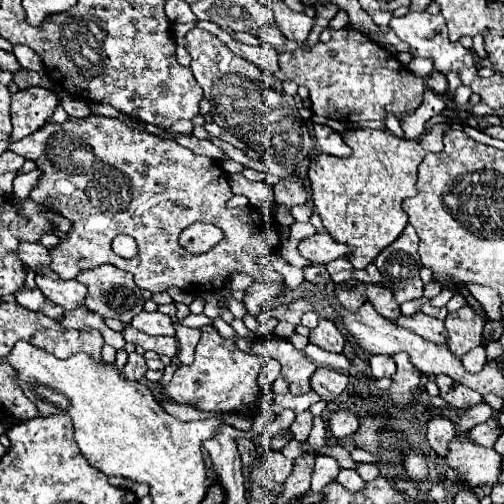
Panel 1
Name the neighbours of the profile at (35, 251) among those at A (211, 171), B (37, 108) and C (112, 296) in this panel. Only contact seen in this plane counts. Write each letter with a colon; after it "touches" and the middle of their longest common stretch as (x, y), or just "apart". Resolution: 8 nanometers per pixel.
A: touches (49, 258)
B: apart
C: apart

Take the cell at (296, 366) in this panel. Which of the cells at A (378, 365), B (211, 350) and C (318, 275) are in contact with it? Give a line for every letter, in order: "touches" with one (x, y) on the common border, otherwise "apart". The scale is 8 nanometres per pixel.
A: apart
B: touches (259, 356)
C: apart

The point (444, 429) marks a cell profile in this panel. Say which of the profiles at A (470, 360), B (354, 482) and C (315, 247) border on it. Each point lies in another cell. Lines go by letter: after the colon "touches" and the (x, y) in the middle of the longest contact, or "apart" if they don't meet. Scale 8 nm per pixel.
A: apart
B: apart
C: apart

